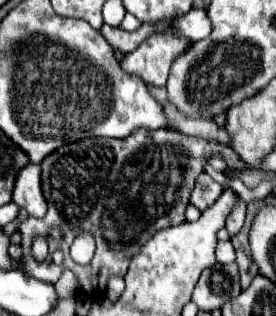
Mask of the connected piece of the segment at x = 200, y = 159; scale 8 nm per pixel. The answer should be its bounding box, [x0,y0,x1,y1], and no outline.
[19,129,247,299]

